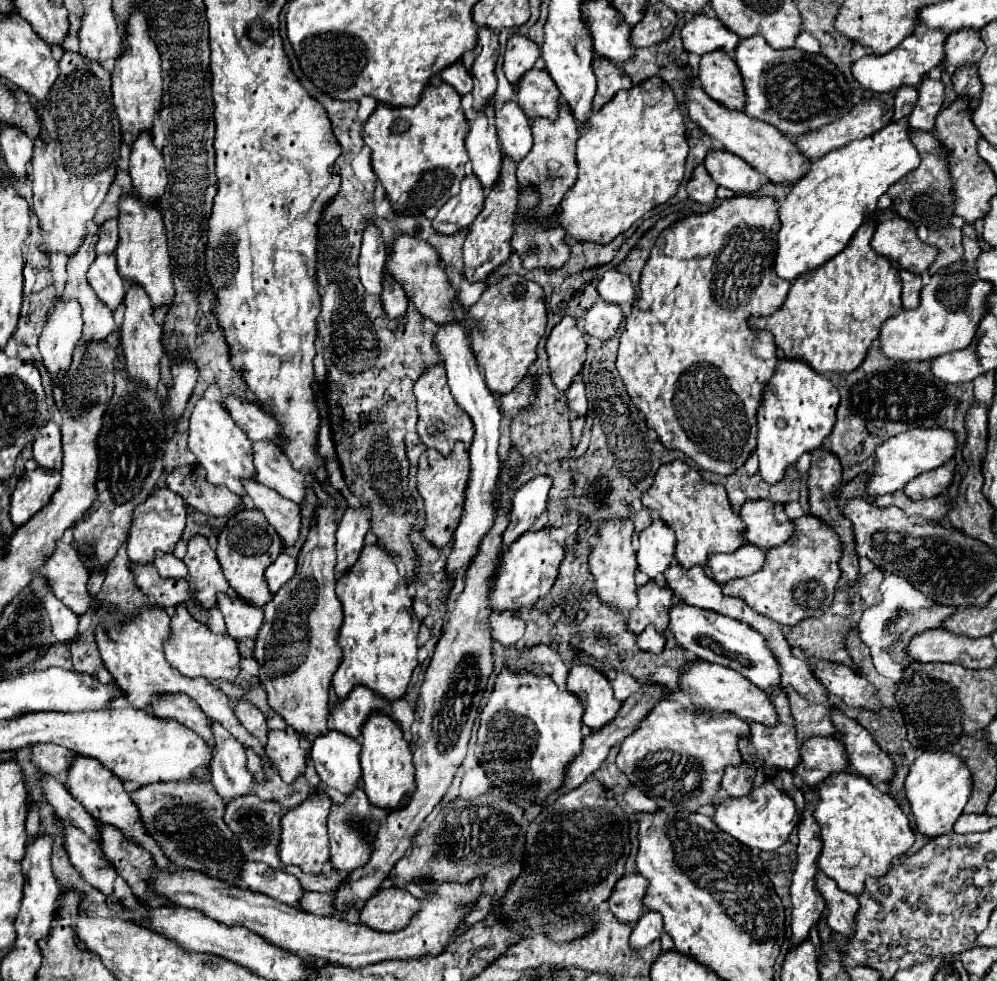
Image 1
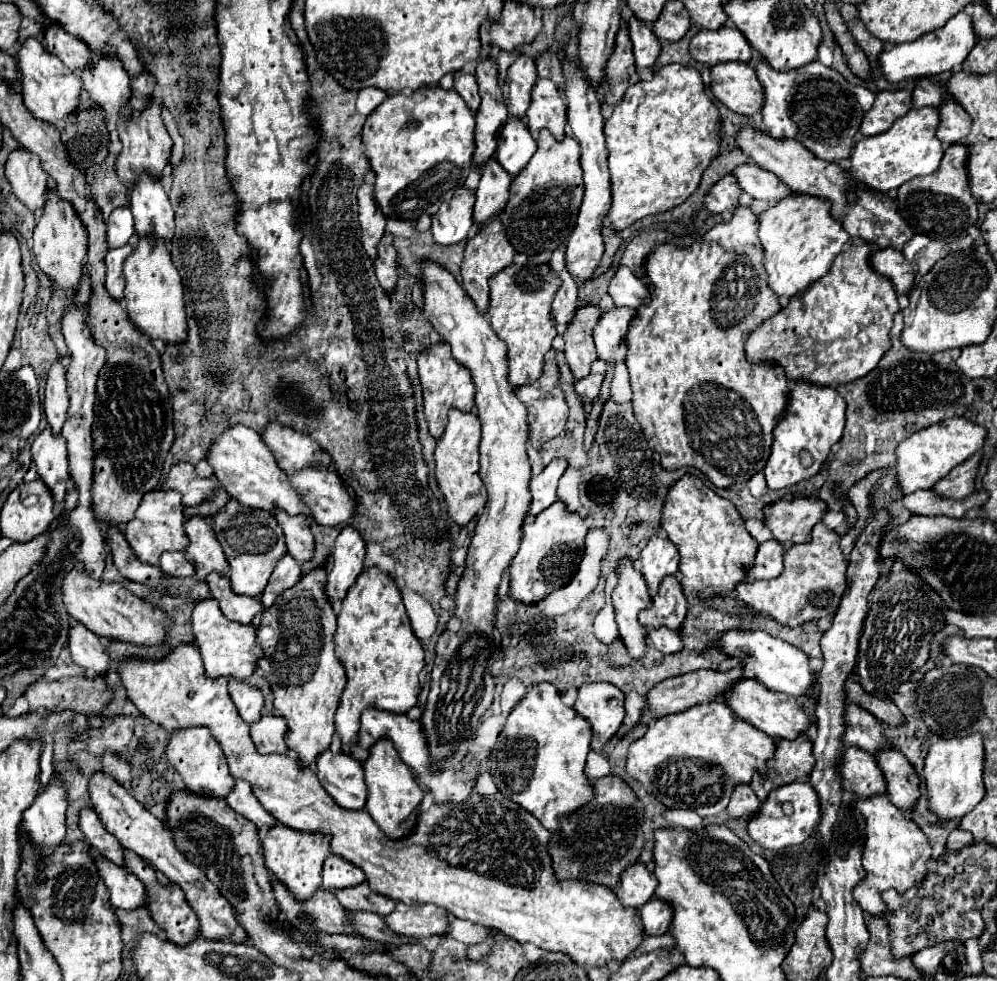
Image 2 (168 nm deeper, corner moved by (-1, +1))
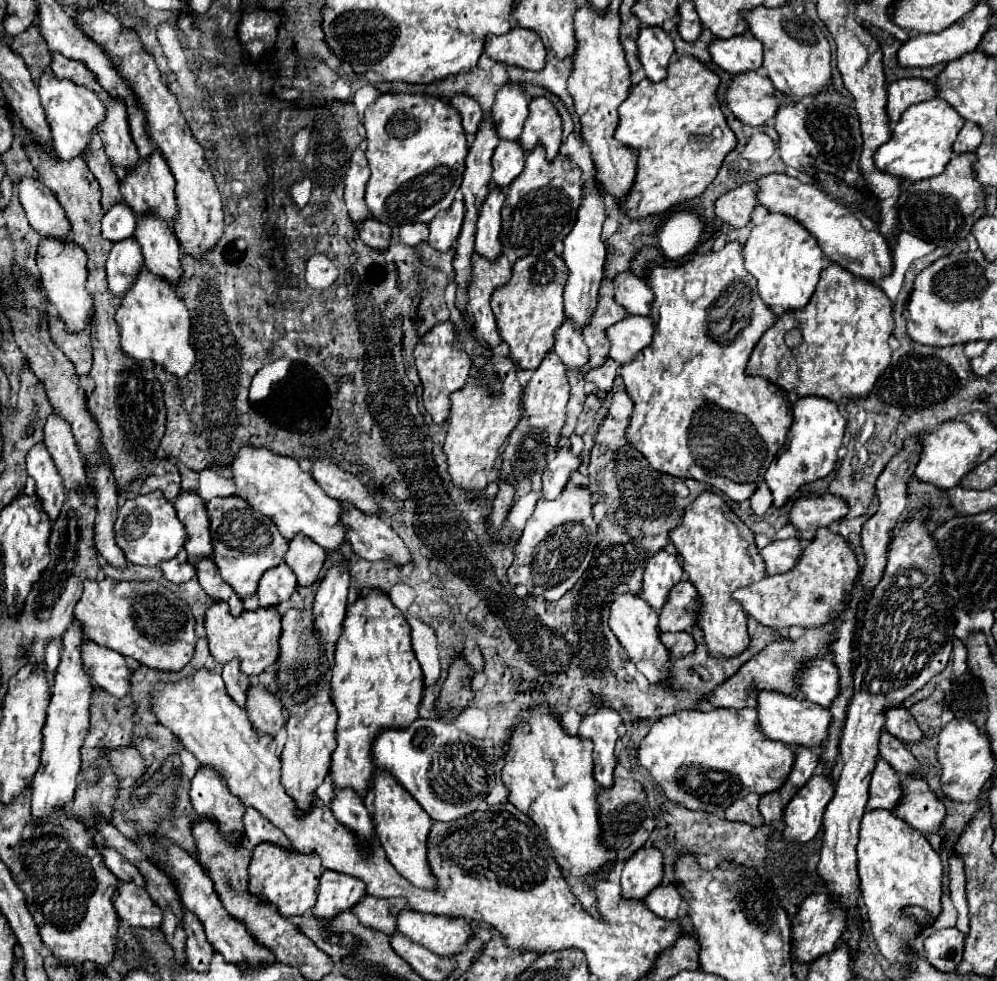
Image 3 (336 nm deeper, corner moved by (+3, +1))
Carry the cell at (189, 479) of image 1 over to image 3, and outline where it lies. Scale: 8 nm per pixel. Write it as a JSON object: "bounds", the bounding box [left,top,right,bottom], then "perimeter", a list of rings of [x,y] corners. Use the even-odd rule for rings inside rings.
{"bounds":[139,460,181,502],"perimeter":[[[161,460],[153,468],[153,472],[147,474],[139,494],[147,494],[151,490],[161,490],[165,498],[171,502],[177,498],[177,494],[181,492],[181,476],[179,476],[177,466],[171,460]]]}

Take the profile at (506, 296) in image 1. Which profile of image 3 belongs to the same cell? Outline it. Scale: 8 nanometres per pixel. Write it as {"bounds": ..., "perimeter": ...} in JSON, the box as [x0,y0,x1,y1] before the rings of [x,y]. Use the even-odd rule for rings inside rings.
{"bounds":[491,252,567,370],"perimeter":[[[547,252],[547,258],[523,256],[513,264],[513,276],[491,298],[491,308],[497,318],[497,328],[503,342],[511,348],[511,358],[521,370],[535,370],[541,358],[553,348],[557,326],[563,324],[563,288],[567,282],[567,266],[561,254]]]}

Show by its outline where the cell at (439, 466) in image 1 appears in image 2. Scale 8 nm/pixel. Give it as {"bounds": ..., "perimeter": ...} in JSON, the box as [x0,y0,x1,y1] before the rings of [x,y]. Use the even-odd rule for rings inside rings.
{"bounds":[435,410,487,526],"perimeter":[[[449,410],[449,422],[443,436],[435,448],[435,480],[445,496],[447,514],[457,526],[467,526],[487,502],[485,486],[479,478],[479,440],[481,440],[481,422],[477,414],[465,414],[461,410]]]}

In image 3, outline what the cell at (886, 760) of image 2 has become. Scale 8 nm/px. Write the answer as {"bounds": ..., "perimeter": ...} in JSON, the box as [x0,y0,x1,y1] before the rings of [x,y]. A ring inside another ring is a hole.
{"bounds":[897,776,945,834],"perimeter":[[[921,776],[903,778],[903,790],[905,798],[897,806],[897,816],[923,834],[939,832],[945,820],[945,806],[929,788],[927,780]]]}

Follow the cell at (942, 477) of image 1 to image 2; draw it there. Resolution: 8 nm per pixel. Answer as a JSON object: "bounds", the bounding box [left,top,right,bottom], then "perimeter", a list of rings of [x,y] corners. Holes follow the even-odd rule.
{"bounds":[931,452,981,498],"perimeter":[[[981,452],[967,458],[963,464],[955,466],[945,478],[941,478],[931,490],[945,498],[965,498],[973,492],[973,480],[977,474],[977,466],[981,460]]]}

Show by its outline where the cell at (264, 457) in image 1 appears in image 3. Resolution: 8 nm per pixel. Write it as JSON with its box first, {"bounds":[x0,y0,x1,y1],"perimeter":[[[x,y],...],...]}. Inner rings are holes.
{"bounds":[345,506,413,568],"perimeter":[[[345,506],[345,526],[349,526],[349,542],[357,556],[365,560],[389,560],[399,568],[413,562],[409,548],[381,518],[365,518],[353,506]]]}

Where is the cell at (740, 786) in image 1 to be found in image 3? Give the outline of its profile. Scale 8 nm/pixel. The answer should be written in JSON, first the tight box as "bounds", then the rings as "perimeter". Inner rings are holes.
{"bounds":[725,794,763,826],"perimeter":[[[749,794],[741,798],[741,802],[733,802],[733,806],[725,810],[725,818],[731,822],[743,822],[749,826],[763,826],[763,818],[761,818],[761,812],[757,810],[757,804],[759,804],[759,794]]]}

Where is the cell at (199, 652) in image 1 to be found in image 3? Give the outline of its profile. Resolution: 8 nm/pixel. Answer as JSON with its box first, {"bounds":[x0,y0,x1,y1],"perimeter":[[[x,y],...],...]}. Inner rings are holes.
{"bounds":[205,602,281,676],"perimeter":[[[217,602],[207,610],[205,618],[207,638],[211,656],[217,662],[229,662],[229,658],[241,658],[241,672],[247,676],[259,676],[267,666],[279,658],[279,636],[281,636],[281,614],[277,608],[257,608],[253,612],[243,610],[239,616],[229,612],[227,602]]]}

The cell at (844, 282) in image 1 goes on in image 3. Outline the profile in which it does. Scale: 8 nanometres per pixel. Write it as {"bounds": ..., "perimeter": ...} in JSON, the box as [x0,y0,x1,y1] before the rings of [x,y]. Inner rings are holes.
{"bounds":[747,264,893,402],"perimeter":[[[829,264],[827,268],[821,270],[821,280],[809,300],[809,304],[801,310],[785,312],[783,316],[777,318],[773,328],[769,328],[761,342],[755,346],[749,362],[747,362],[747,374],[749,376],[763,376],[775,386],[779,386],[785,392],[793,392],[799,398],[803,396],[823,396],[829,398],[831,402],[841,402],[841,400],[857,400],[857,398],[867,398],[877,382],[877,378],[885,372],[885,368],[891,362],[891,346],[889,346],[889,336],[893,332],[893,316],[891,316],[893,304],[885,296],[881,288],[875,284],[857,278],[843,270],[837,264]],[[799,328],[803,334],[803,344],[797,348],[789,348],[783,340],[783,336],[791,330]]]}

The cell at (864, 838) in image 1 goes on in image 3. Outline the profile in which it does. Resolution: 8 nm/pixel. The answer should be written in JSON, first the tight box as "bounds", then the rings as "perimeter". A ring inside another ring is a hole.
{"bounds":[857,810,943,964],"perimeter":[[[871,810],[863,816],[859,832],[859,842],[857,845],[857,869],[861,878],[861,894],[867,906],[867,916],[871,924],[871,932],[875,936],[875,942],[879,946],[879,952],[889,960],[889,962],[899,962],[899,964],[909,964],[915,954],[911,952],[915,948],[915,940],[919,934],[929,926],[929,920],[941,914],[941,896],[943,896],[943,864],[939,854],[931,848],[923,832],[913,830],[907,822],[899,820],[893,812],[889,810]],[[907,906],[921,906],[927,910],[925,922],[917,922],[915,916],[905,916]]]}

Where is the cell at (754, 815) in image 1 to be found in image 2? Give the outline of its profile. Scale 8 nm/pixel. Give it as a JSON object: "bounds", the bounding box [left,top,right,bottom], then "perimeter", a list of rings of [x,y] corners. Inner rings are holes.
{"bounds":[747,782,821,850],"perimeter":[[[793,782],[769,792],[759,812],[749,818],[747,834],[751,836],[751,840],[755,840],[767,850],[781,850],[805,842],[813,834],[817,826],[817,818],[821,818],[817,806],[817,792],[807,782]]]}

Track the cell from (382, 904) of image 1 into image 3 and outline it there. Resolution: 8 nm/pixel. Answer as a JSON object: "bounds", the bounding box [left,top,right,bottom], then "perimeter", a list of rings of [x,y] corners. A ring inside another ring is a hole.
{"bounds":[397,908,473,958],"perimeter":[[[409,908],[397,918],[397,930],[443,958],[453,958],[473,938],[473,926],[467,918],[421,914]]]}

